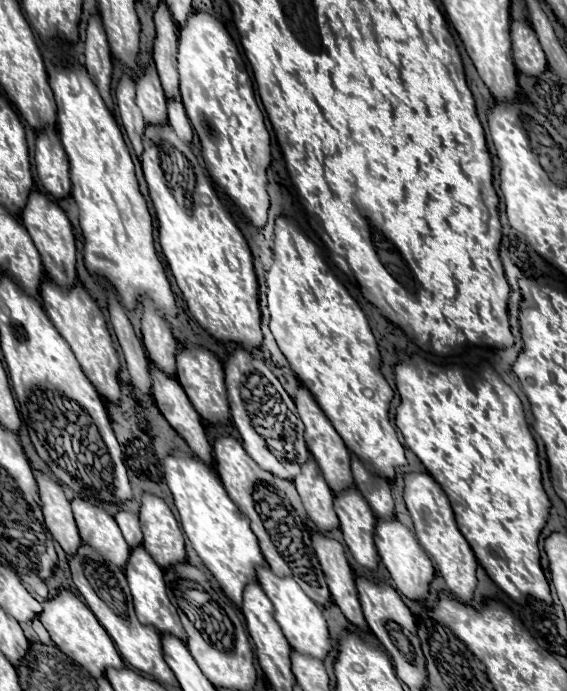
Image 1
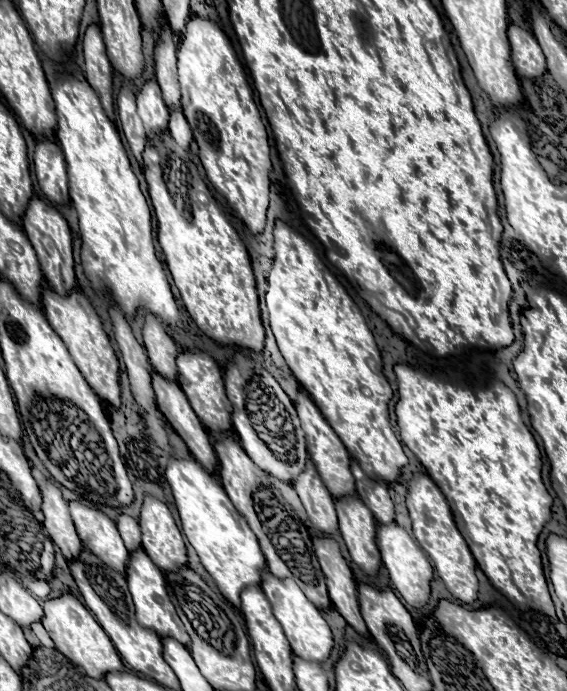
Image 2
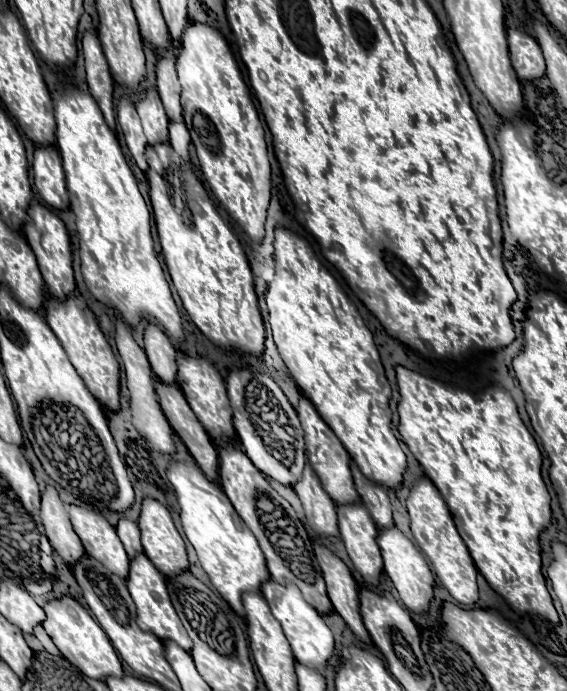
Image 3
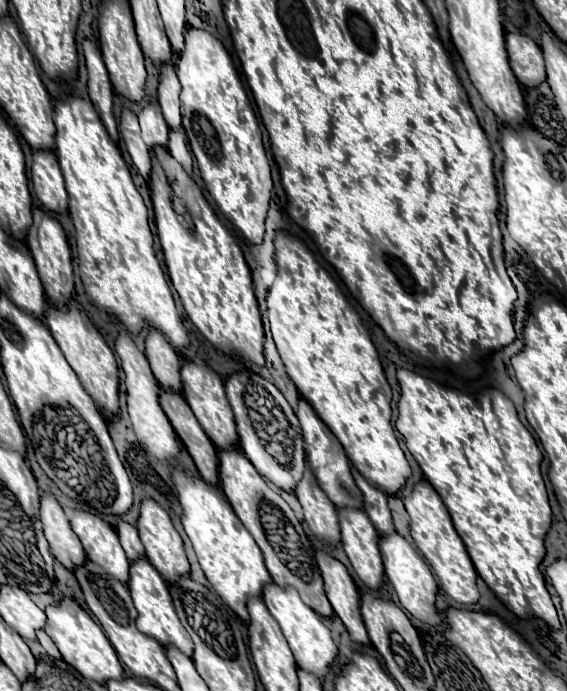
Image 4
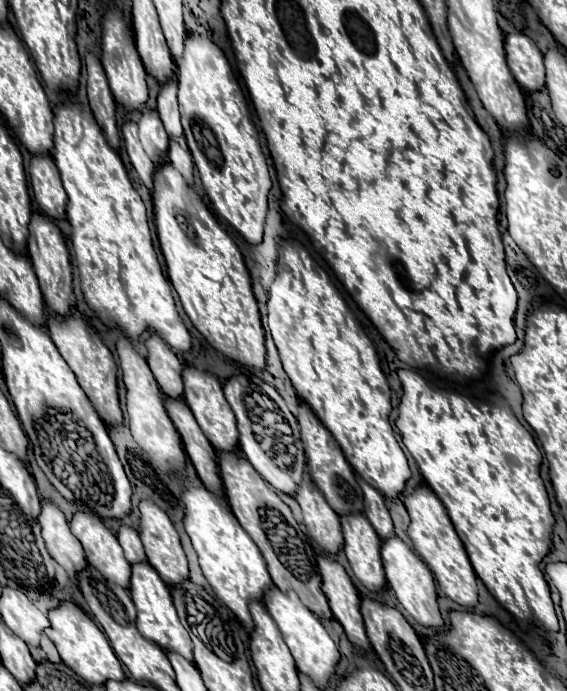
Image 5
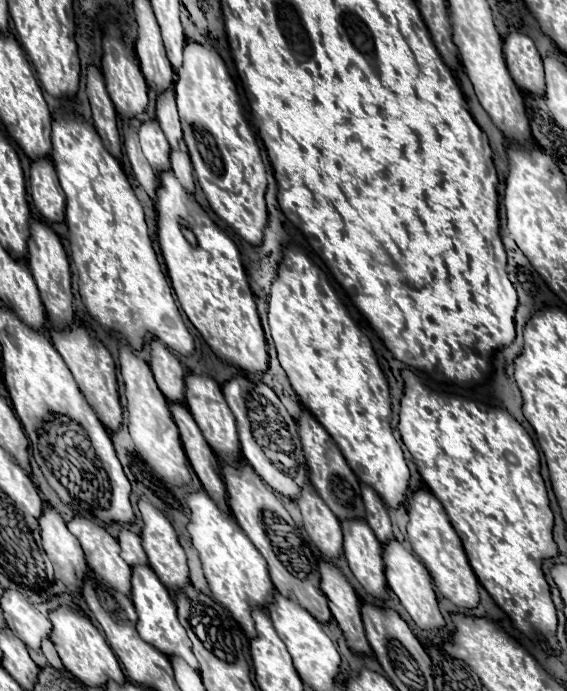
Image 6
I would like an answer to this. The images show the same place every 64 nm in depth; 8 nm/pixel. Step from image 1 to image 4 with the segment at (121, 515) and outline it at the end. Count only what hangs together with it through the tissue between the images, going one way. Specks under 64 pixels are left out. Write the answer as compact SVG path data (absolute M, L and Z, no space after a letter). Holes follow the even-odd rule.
M118 522L116 532L118 532L122 548L126 550L126 556L130 560L138 560L140 556L144 556L144 546L142 546L142 542L138 538L138 528L136 526L132 526L128 522Z

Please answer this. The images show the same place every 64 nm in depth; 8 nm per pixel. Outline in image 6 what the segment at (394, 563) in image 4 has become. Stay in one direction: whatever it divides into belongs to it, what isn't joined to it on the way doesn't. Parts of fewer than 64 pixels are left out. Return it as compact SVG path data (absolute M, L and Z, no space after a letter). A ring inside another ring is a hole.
M394 538L384 544L382 558L384 558L384 566L386 566L386 580L388 580L388 586L390 586L390 590L398 596L400 604L408 610L408 614L412 616L412 620L414 620L420 628L424 628L424 630L444 626L444 618L442 618L442 614L440 614L440 610L438 610L436 594L434 594L434 588L432 588L432 576L430 576L430 572L426 570L426 566L424 566L412 552L408 552L398 540L394 540Z

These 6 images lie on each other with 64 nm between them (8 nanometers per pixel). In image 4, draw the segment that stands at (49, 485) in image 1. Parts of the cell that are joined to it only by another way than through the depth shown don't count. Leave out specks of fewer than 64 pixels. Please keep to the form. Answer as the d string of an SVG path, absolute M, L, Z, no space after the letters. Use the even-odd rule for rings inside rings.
M54 494L42 496L40 506L40 520L44 526L44 536L50 544L50 552L58 562L62 562L68 570L80 566L80 562L86 560L84 548L76 534L70 528L70 522L60 506L60 502L54 498Z

